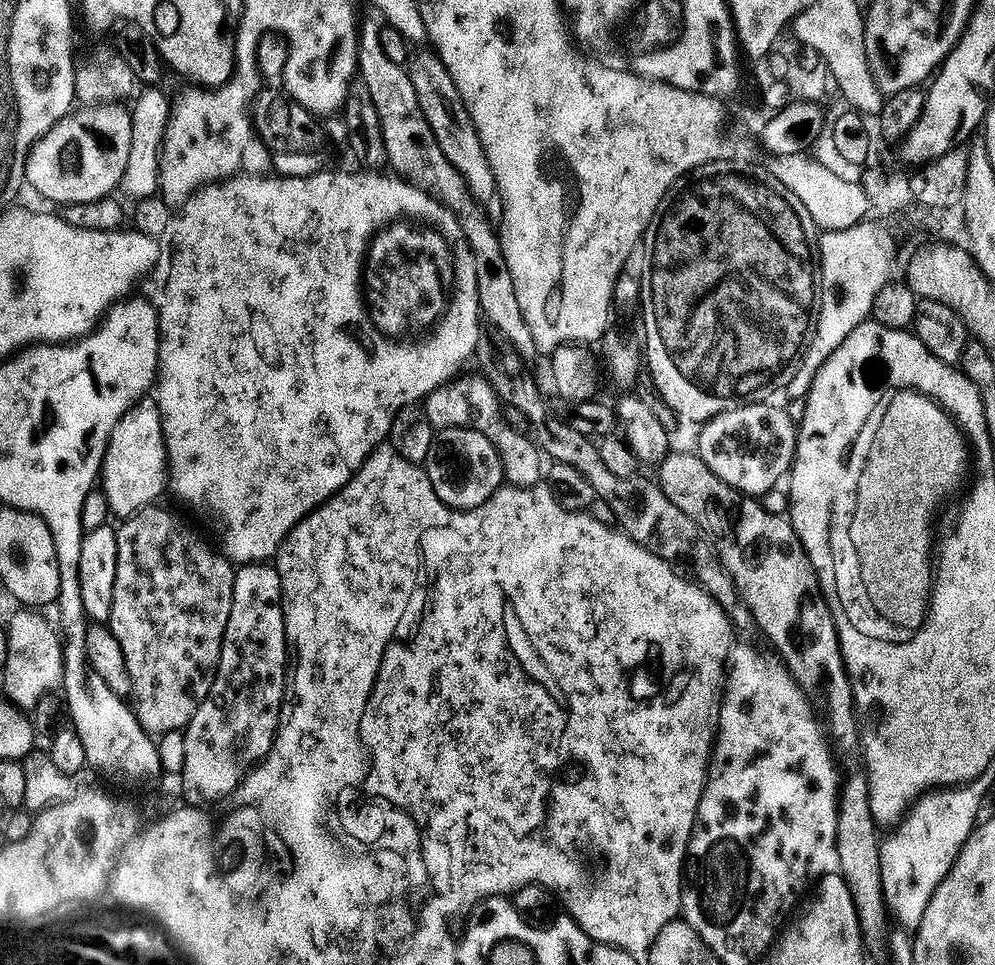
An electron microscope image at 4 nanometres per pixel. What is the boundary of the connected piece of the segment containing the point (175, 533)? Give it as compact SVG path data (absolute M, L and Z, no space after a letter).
M161 506L129 516L116 528L118 578L114 578L114 606L107 626L118 640L126 670L176 670L176 662L192 662L194 642L224 642L230 610L234 610L237 569L190 525Z

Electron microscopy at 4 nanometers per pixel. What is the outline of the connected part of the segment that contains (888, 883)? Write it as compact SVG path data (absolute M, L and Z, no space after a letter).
M909 815L889 836L892 837L889 840L885 839L880 845L882 886L885 890L888 910L891 919L899 927L901 924L909 934L915 934L922 926L922 918L926 918L926 906L930 906L938 886L942 886L946 874L950 874L951 868L944 868L944 852L940 852L940 848L944 848L944 836L952 836L952 824L948 824L948 820L914 820Z

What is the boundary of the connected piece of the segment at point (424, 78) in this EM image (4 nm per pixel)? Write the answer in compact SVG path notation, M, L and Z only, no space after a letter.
M435 51L420 52L410 63L410 75L414 82L414 94L418 94L418 102L422 105L422 114L426 114L426 122L430 122L430 130L457 170L465 176L467 191L471 199L480 204L488 204L497 199L496 183L488 165L486 150L478 138L478 130L462 102L462 94L458 94L458 86L454 86L454 78L446 70Z

